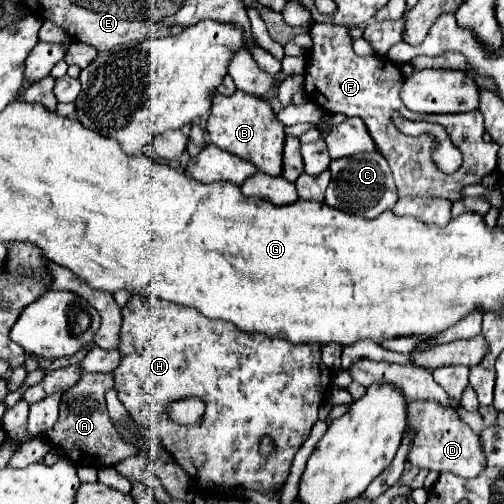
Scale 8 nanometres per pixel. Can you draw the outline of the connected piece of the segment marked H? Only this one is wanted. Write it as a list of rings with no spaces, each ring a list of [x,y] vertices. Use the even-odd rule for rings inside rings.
[[[133,294],[123,306],[123,326],[119,336],[121,362],[113,372],[119,400],[141,428],[157,428],[167,452],[171,452],[175,462],[179,462],[199,486],[205,490],[217,486],[219,490],[245,488],[269,492],[287,480],[293,456],[309,438],[309,432],[317,422],[325,386],[331,382],[331,372],[321,362],[319,344],[291,344],[281,338],[271,340],[265,334],[249,334],[231,324],[209,320],[195,308],[137,294]],[[189,396],[197,396],[207,404],[203,422],[191,432],[189,426],[173,426],[173,422],[163,416],[163,408],[171,400]],[[265,434],[271,434],[279,446],[269,458],[263,458],[259,452],[259,438]]]

